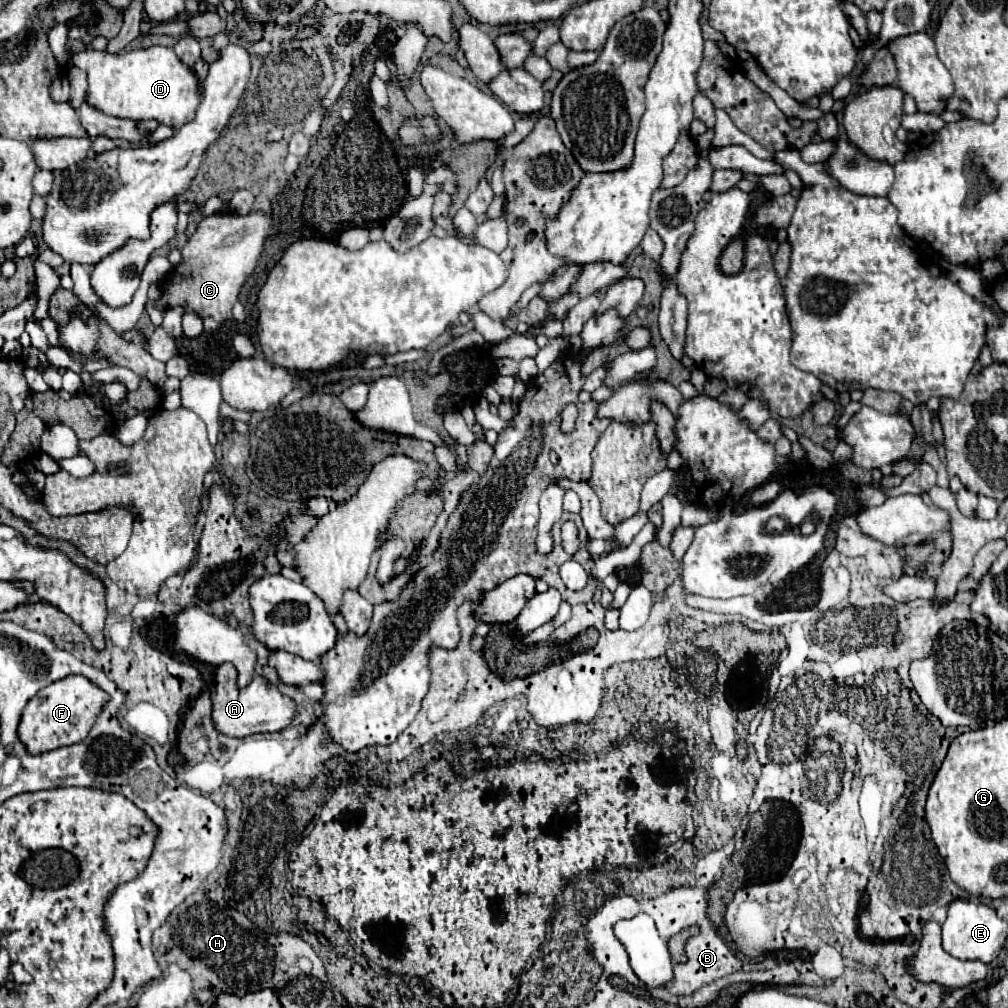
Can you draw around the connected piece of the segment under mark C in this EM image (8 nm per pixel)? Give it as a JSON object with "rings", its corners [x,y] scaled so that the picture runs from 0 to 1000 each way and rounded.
{"rings":[[[255,209],[247,213],[213,211],[201,215],[193,233],[182,245],[182,261],[172,267],[178,281],[164,281],[160,293],[160,307],[174,303],[188,303],[188,309],[199,314],[213,314],[215,318],[229,316],[229,307],[235,301],[241,281],[251,271],[261,253],[263,239],[275,233],[275,223],[269,213]]]}

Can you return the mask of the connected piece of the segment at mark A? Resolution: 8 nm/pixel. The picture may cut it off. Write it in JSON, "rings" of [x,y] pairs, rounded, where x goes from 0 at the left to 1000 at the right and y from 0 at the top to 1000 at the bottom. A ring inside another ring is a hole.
{"rings":[[[221,658],[213,666],[213,682],[211,682],[211,715],[213,721],[227,731],[245,731],[251,727],[269,727],[283,723],[295,703],[289,691],[281,689],[273,680],[269,680],[263,672],[253,670],[251,676],[243,682],[235,682],[235,664],[227,658]]]}

